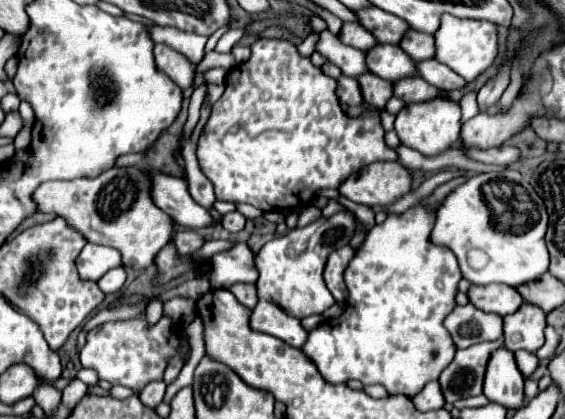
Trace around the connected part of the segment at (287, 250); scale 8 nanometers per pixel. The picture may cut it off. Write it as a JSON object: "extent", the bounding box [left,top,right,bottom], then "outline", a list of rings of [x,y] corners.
{"extent":[255,210,355,320],"outline":[[[341,210],[329,218],[317,218],[305,228],[293,228],[285,236],[267,242],[255,256],[255,264],[259,270],[259,298],[275,302],[289,316],[295,316],[299,320],[311,314],[323,314],[335,304],[335,298],[323,282],[323,266],[333,250],[349,244],[355,234],[355,228],[355,214],[349,210]]]}

